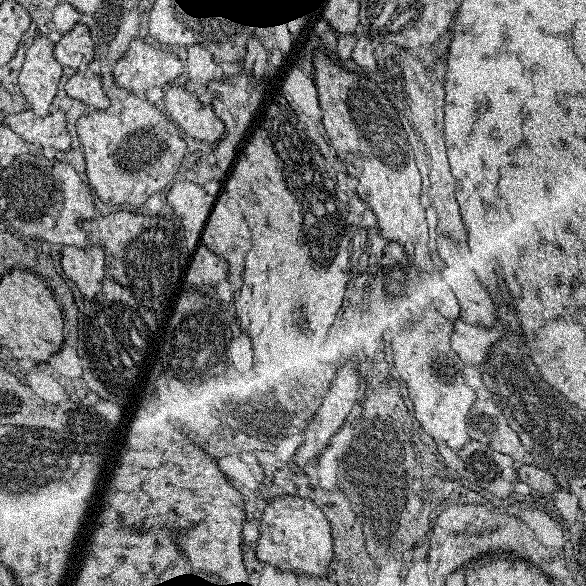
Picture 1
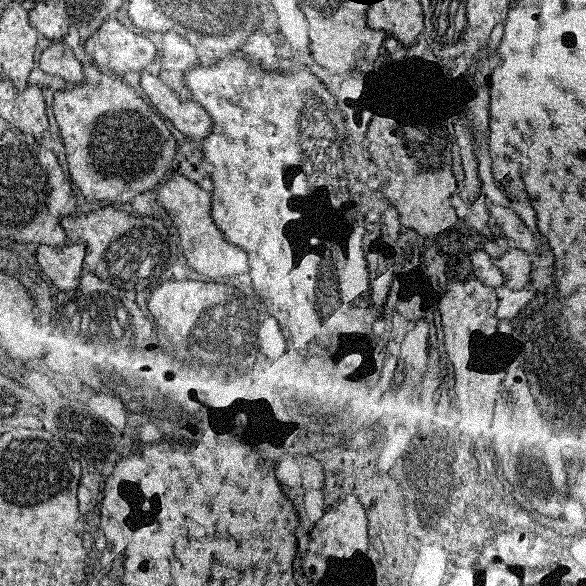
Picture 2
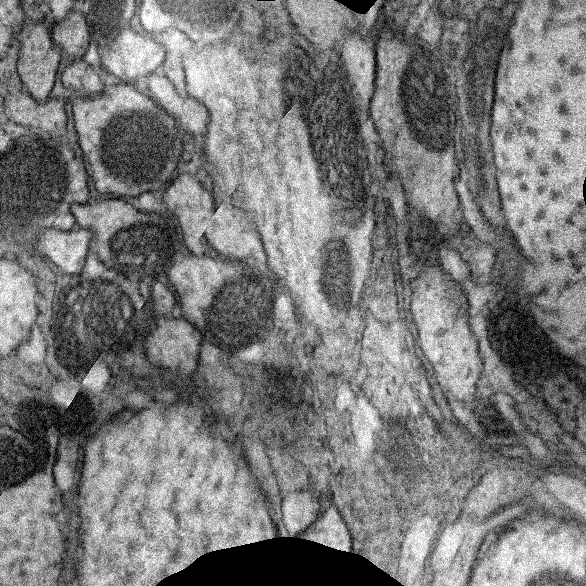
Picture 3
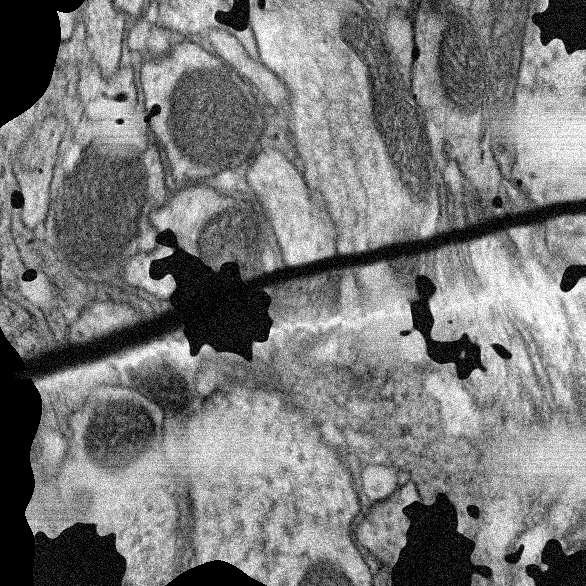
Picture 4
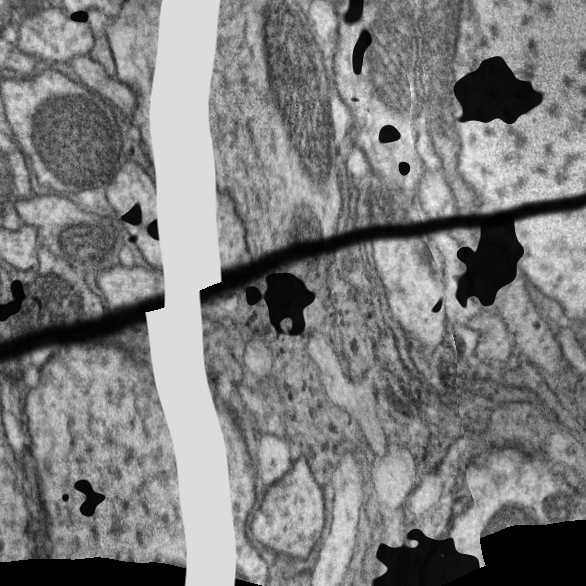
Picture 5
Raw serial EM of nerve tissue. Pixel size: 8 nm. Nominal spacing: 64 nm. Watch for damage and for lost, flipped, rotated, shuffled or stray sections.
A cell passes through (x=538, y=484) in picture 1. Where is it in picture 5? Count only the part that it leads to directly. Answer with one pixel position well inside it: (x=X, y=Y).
(x=495, y=347)

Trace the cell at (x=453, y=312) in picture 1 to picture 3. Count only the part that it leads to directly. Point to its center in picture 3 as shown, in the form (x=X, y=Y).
(x=454, y=267)

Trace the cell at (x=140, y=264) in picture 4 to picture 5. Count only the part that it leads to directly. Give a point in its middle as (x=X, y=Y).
(x=19, y=248)

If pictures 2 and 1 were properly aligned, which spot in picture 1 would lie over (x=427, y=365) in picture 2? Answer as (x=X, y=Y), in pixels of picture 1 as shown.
(x=380, y=383)

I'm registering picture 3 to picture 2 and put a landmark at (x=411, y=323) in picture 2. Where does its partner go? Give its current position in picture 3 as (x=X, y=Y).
(x=384, y=322)

